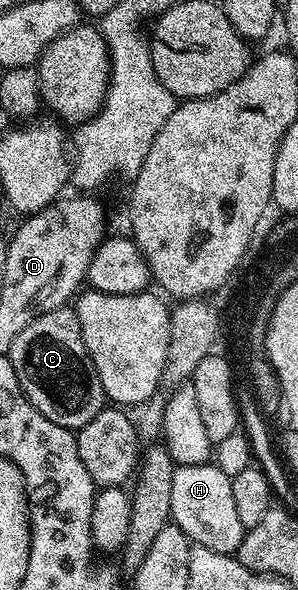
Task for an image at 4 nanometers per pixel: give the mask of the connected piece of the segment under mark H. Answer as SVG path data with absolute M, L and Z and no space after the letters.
M209 461L202 465L177 467L174 473L174 486L170 492L171 522L177 523L186 533L186 537L195 546L205 547L214 553L235 556L242 545L246 528L238 521L238 512L234 505L232 479Z

